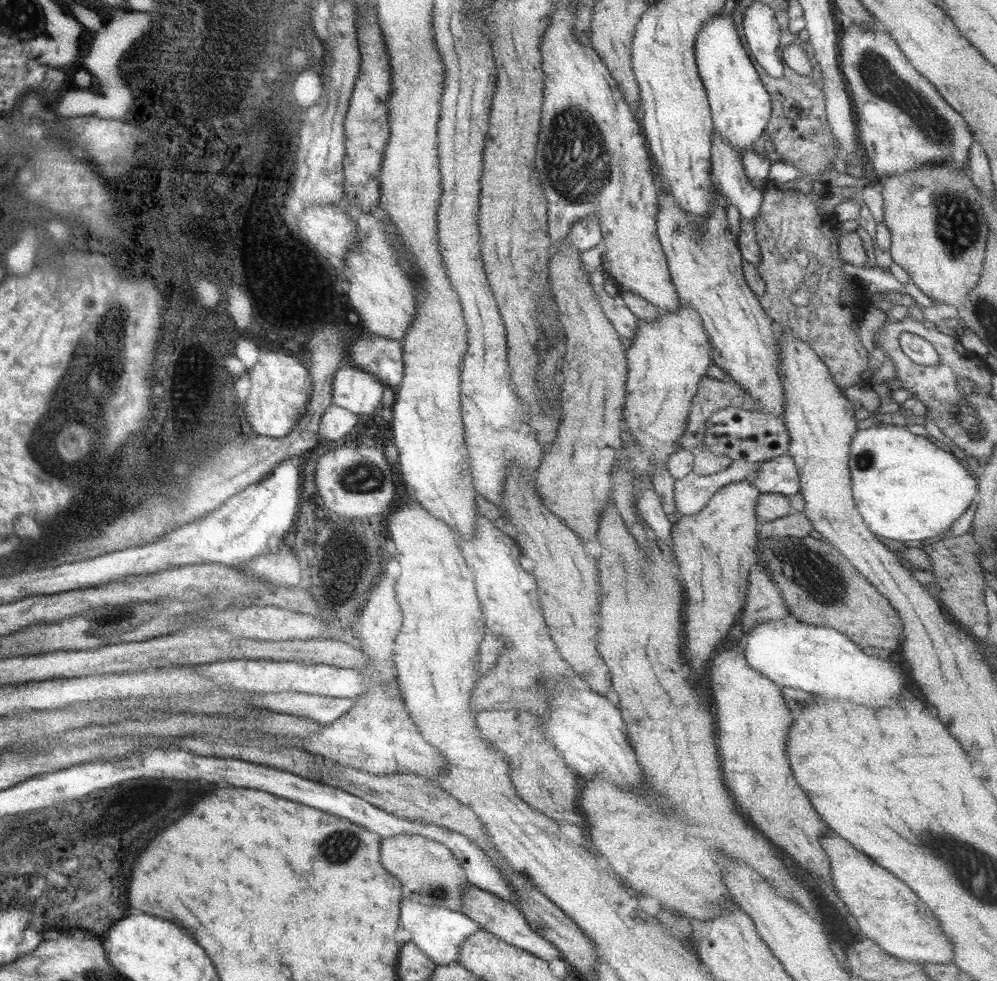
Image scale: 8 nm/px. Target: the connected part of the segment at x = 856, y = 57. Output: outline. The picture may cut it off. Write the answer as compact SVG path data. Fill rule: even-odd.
M878 23L871 29L853 24L840 42L839 66L853 103L859 144L879 178L944 163L970 177L969 150L975 142L972 131L928 79L916 71L892 35Z

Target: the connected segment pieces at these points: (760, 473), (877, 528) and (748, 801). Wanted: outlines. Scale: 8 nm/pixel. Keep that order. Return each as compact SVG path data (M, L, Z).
M787 452L782 456L764 461L748 479L762 493L783 494L787 497L800 492L800 475L796 463Z
M876 424L858 429L849 445L849 469L856 508L876 536L900 542L934 538L950 530L953 523L968 510L972 500L978 497L977 482L968 473L966 463L957 451L946 452L928 438L914 435L906 426Z
M736 633L727 638L709 660L708 687L709 699L716 708L716 732L720 770L726 776L726 786L740 808L740 812L760 830L768 840L780 846L788 856L794 858L804 870L810 874L820 874L822 878L830 880L831 866L826 851L820 845L819 838L826 835L828 826L824 819L818 816L818 811L812 808L812 803L804 790L796 784L790 762L788 762L787 742L793 723L792 710L780 692L778 683L753 669L746 657L739 651L740 644L736 641Z

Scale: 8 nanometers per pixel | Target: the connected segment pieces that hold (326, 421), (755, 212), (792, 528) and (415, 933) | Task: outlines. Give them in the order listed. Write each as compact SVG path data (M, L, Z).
M330 405L321 416L319 436L326 440L338 440L346 436L358 424L358 414L346 410L340 405Z
M716 131L712 136L711 154L713 186L726 197L726 207L736 206L741 220L754 226L762 214L764 192L751 185L738 152Z
M796 511L788 516L762 523L758 529L759 534L765 538L772 538L773 536L804 538L812 530L813 524L805 513Z
M402 900L399 924L401 928L408 930L409 940L415 942L416 946L437 965L456 963L457 952L463 940L473 932L482 929L477 922L460 911L454 912L449 908L439 906L426 906L421 902L412 902L412 900Z

